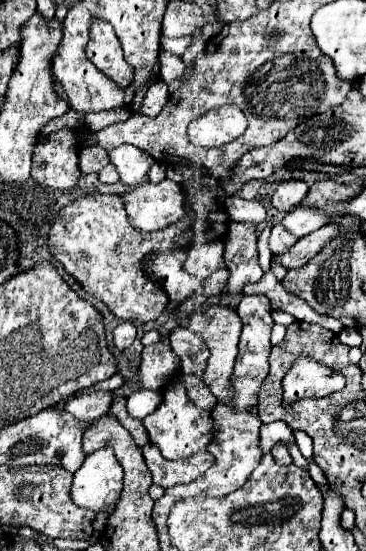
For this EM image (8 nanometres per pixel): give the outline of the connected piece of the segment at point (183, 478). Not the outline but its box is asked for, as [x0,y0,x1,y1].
[142,442,212,488]

